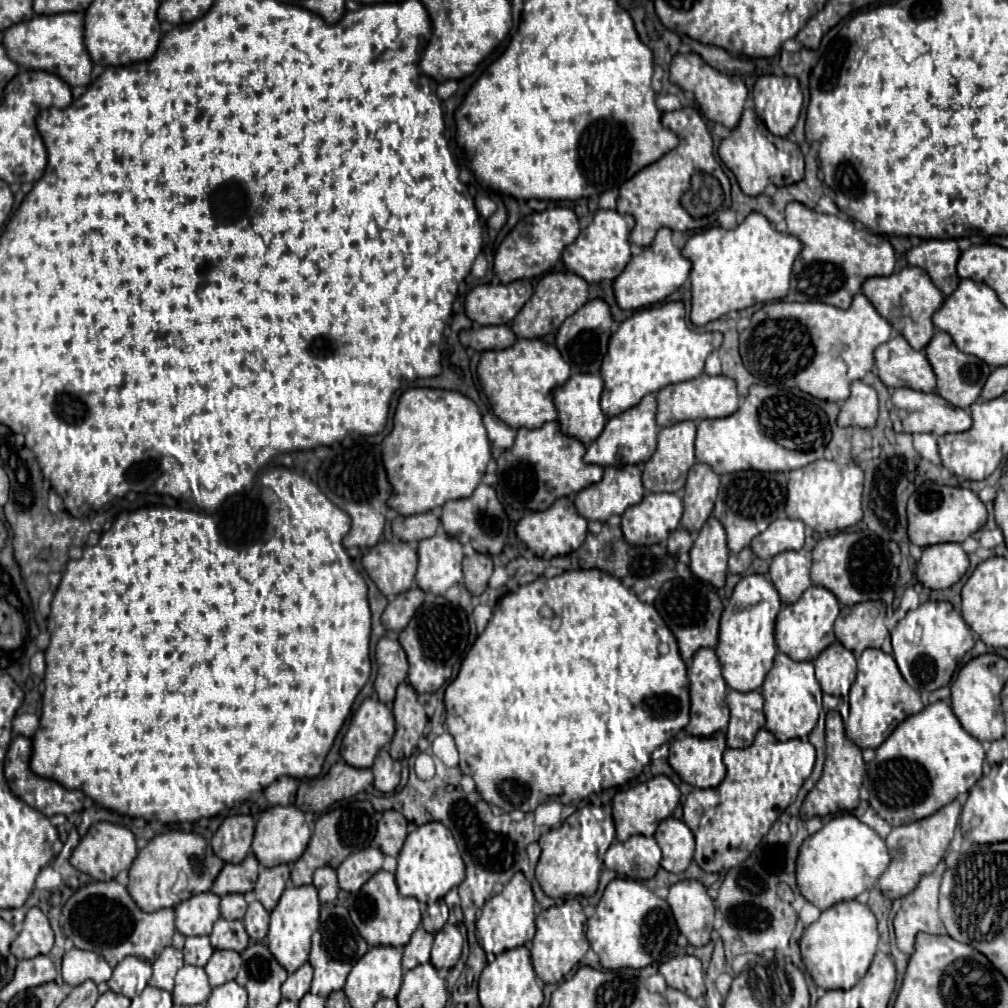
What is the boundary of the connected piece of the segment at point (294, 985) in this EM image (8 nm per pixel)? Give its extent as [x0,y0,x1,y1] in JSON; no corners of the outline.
[282,962,312,1002]

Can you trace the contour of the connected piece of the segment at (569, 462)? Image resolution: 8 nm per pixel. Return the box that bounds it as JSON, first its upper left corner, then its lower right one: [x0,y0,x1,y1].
[496,422,602,512]

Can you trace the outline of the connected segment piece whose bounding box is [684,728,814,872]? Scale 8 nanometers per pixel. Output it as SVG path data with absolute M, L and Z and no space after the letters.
M762 728L756 734L752 746L742 748L742 750L726 748L724 764L728 772L720 786L708 788L708 790L694 788L684 802L684 822L694 832L694 838L696 838L694 860L704 872L730 870L742 864L750 856L750 852L760 844L760 840L766 836L766 832L778 820L778 816L796 800L798 790L802 788L804 780L810 776L814 768L814 746L806 738L778 742L774 734Z

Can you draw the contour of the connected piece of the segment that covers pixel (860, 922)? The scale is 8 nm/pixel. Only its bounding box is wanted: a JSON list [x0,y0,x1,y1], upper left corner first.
[800,900,878,990]

